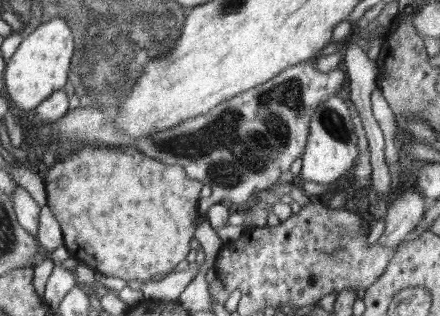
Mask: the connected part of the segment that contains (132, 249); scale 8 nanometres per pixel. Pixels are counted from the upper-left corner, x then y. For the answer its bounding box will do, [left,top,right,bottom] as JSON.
[43,145,204,282]

